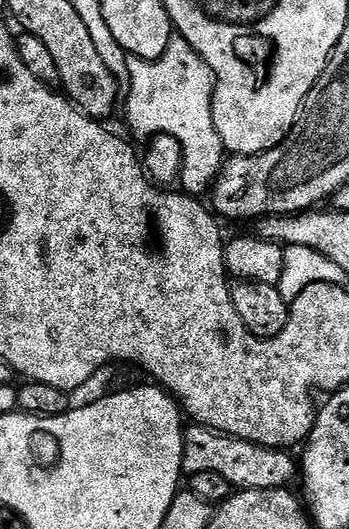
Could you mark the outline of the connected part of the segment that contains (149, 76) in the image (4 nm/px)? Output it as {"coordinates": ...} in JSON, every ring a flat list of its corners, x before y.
{"coordinates":[[170,39,163,57,140,59,134,55,127,61,129,96,124,96,123,111,129,127,145,141,154,135,170,135,183,149,183,169,179,187,186,195,201,197,212,188,221,164,227,158,225,142,219,137,213,120,213,71,191,49,186,39]]}

